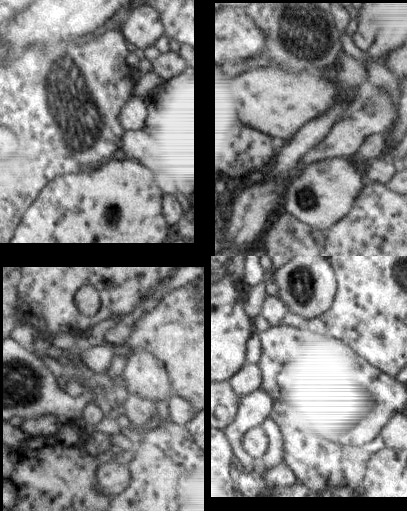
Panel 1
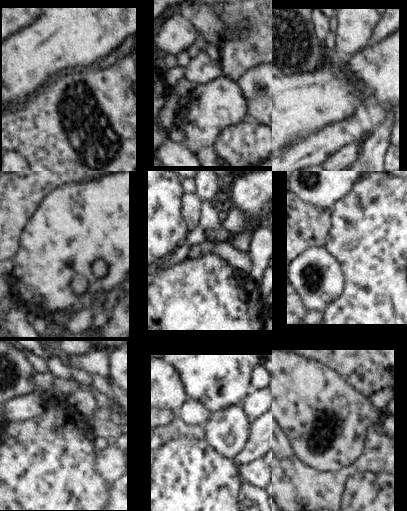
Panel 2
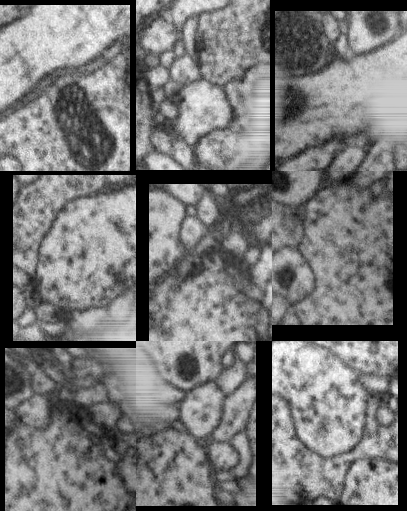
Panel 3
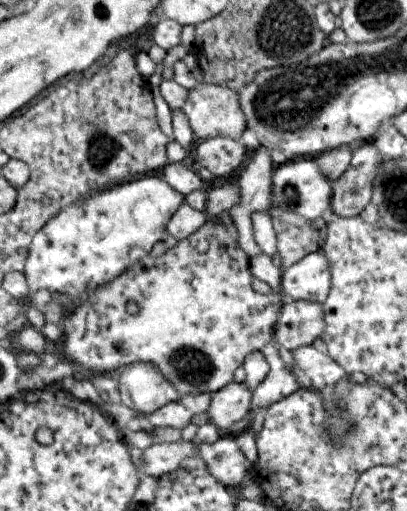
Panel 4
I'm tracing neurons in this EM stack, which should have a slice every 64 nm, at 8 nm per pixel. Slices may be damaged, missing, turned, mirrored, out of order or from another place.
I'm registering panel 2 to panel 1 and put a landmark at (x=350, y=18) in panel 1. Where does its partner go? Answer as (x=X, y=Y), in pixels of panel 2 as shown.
(x=331, y=24)

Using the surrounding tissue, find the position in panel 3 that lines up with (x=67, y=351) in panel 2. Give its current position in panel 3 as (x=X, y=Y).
(x=80, y=360)

